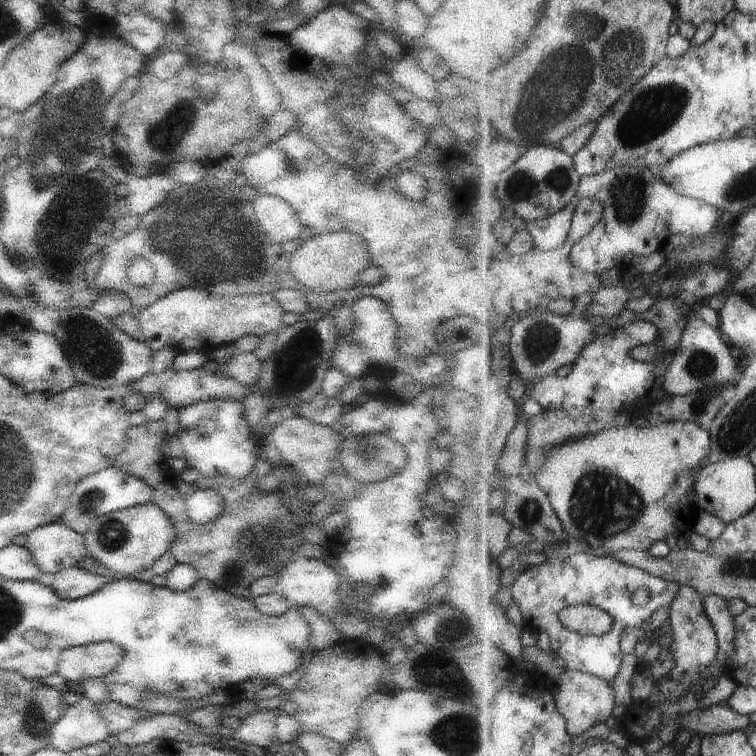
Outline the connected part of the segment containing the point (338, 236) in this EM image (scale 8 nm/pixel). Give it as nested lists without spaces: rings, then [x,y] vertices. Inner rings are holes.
[[[350,231],[314,235],[307,241],[301,239],[300,246],[291,253],[289,262],[296,281],[322,294],[359,286],[360,275],[373,263],[366,241]]]

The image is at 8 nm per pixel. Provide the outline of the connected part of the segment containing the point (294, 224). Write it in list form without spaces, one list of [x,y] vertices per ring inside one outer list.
[[[260,195],[254,202],[255,217],[266,236],[276,244],[301,238],[304,225],[286,200]]]

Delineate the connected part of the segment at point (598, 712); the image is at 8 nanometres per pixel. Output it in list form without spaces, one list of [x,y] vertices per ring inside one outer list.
[[[568,669],[558,682],[555,698],[558,699],[558,708],[568,719],[571,735],[582,736],[584,732],[592,730],[594,726],[608,722],[612,718],[617,702],[616,688],[613,683],[603,678],[582,671]]]

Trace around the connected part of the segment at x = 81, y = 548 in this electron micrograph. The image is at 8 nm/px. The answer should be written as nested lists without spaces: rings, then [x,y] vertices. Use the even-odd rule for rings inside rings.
[[[62,521],[43,524],[41,527],[36,528],[36,530],[29,532],[25,538],[25,547],[30,551],[34,560],[42,567],[47,579],[58,571],[73,567],[80,560],[83,560],[84,556],[85,558],[89,557],[84,537]]]

